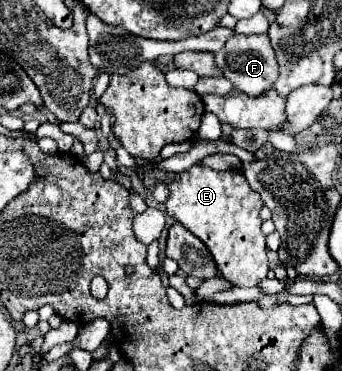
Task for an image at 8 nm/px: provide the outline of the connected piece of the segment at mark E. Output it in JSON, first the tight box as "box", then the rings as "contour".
{"box":[166,164,270,286],"contour":[[[194,164],[192,168],[180,172],[178,180],[166,186],[170,190],[170,198],[166,202],[168,214],[174,220],[182,222],[194,236],[198,236],[206,244],[220,276],[234,286],[258,286],[270,270],[266,256],[268,250],[264,234],[260,230],[260,208],[264,202],[254,190],[250,190],[250,184],[242,176],[242,172],[218,172]]]}

